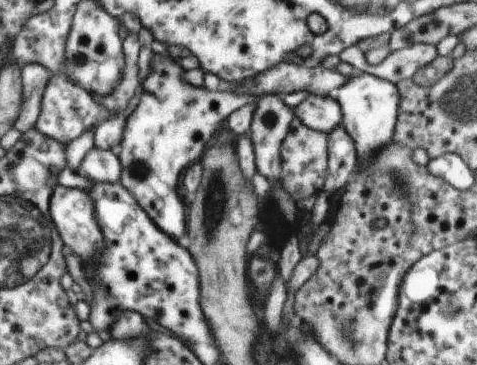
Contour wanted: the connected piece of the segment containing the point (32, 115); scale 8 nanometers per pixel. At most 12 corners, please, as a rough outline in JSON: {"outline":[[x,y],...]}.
{"outline":[[40,63],[24,67],[24,110],[16,128],[38,127],[53,72]]}

